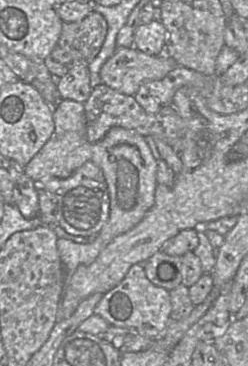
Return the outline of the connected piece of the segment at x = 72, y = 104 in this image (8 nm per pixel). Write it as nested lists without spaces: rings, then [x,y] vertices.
[[[60,99],[53,107],[55,130],[43,148],[24,168],[37,184],[51,178],[67,178],[92,158],[92,144],[86,136],[85,108],[82,102]]]

